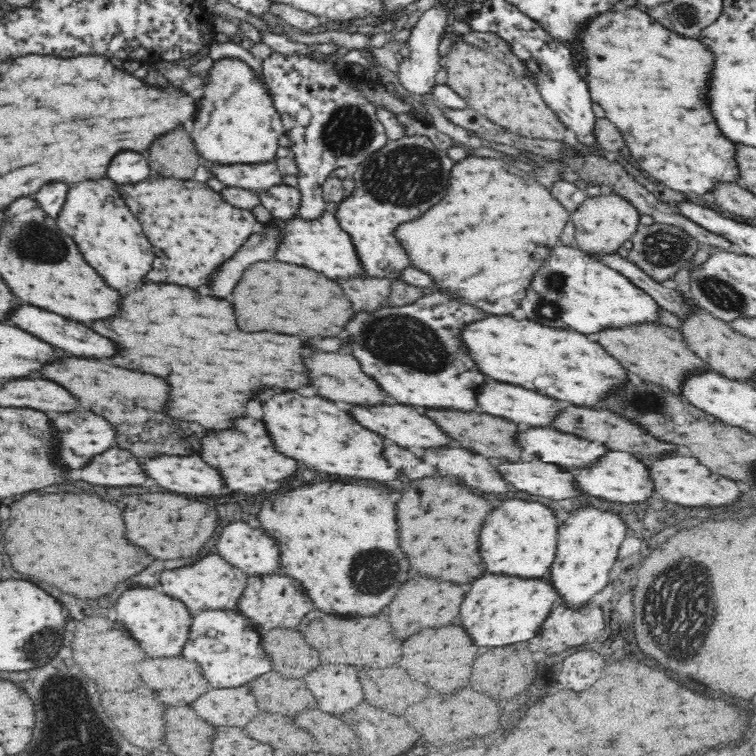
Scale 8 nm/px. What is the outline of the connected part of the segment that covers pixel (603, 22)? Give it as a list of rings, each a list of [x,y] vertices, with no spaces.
[[[624,10],[608,12],[594,20],[584,36],[582,48],[588,64],[592,102],[604,106],[606,118],[620,128],[630,154],[650,178],[682,193],[694,192],[700,196],[714,192],[720,184],[742,183],[739,160],[736,159],[738,144],[722,134],[710,108],[708,94],[712,90],[712,72],[716,68],[712,47],[700,39],[666,30],[640,10]]]

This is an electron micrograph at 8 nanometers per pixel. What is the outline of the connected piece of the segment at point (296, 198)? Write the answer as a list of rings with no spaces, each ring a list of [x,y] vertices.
[[[286,185],[268,188],[267,191],[258,191],[262,205],[272,214],[275,219],[284,222],[297,217],[302,206],[302,193],[298,187]]]

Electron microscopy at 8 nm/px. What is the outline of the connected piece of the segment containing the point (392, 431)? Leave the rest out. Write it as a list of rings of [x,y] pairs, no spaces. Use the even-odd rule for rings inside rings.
[[[358,406],[354,410],[354,416],[366,428],[372,428],[374,432],[380,432],[382,436],[386,436],[386,438],[390,438],[396,444],[406,446],[406,448],[410,448],[410,446],[416,446],[416,448],[442,448],[442,446],[448,446],[448,444],[454,442],[448,434],[444,434],[440,430],[440,426],[434,420],[430,420],[428,416],[418,414],[410,406],[378,406],[374,410],[364,408],[364,406]],[[378,410],[382,410],[382,412],[378,412]]]

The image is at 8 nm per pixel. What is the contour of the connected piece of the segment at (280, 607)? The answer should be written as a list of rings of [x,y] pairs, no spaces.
[[[250,576],[246,590],[238,602],[238,610],[258,628],[272,630],[272,628],[294,628],[302,622],[302,618],[312,610],[312,602],[308,600],[308,594],[300,586],[300,582],[288,578],[288,576]]]

